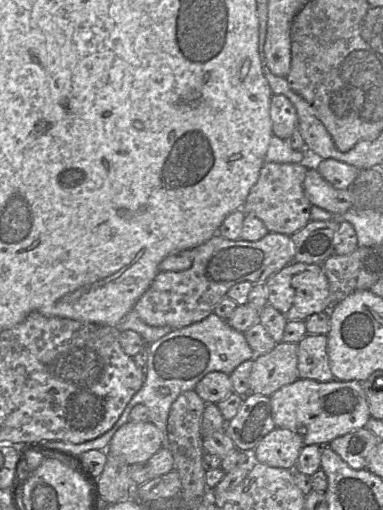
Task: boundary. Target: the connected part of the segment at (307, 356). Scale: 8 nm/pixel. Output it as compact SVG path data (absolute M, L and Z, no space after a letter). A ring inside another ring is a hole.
M306 334L298 343L298 376L327 382L334 379L329 366L327 335Z

